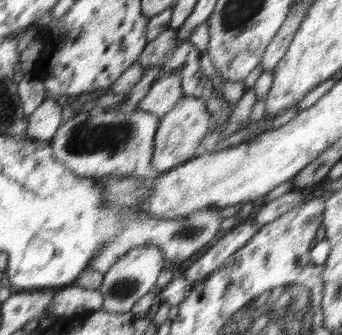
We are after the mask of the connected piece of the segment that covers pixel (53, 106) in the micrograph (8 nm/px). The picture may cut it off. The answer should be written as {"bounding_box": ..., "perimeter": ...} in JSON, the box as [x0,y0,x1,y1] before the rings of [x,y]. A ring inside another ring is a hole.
{"bounding_box":[26,99,62,143],"perimeter":[[[55,99],[44,100],[27,119],[26,137],[38,143],[48,143],[62,125],[62,107]]]}

